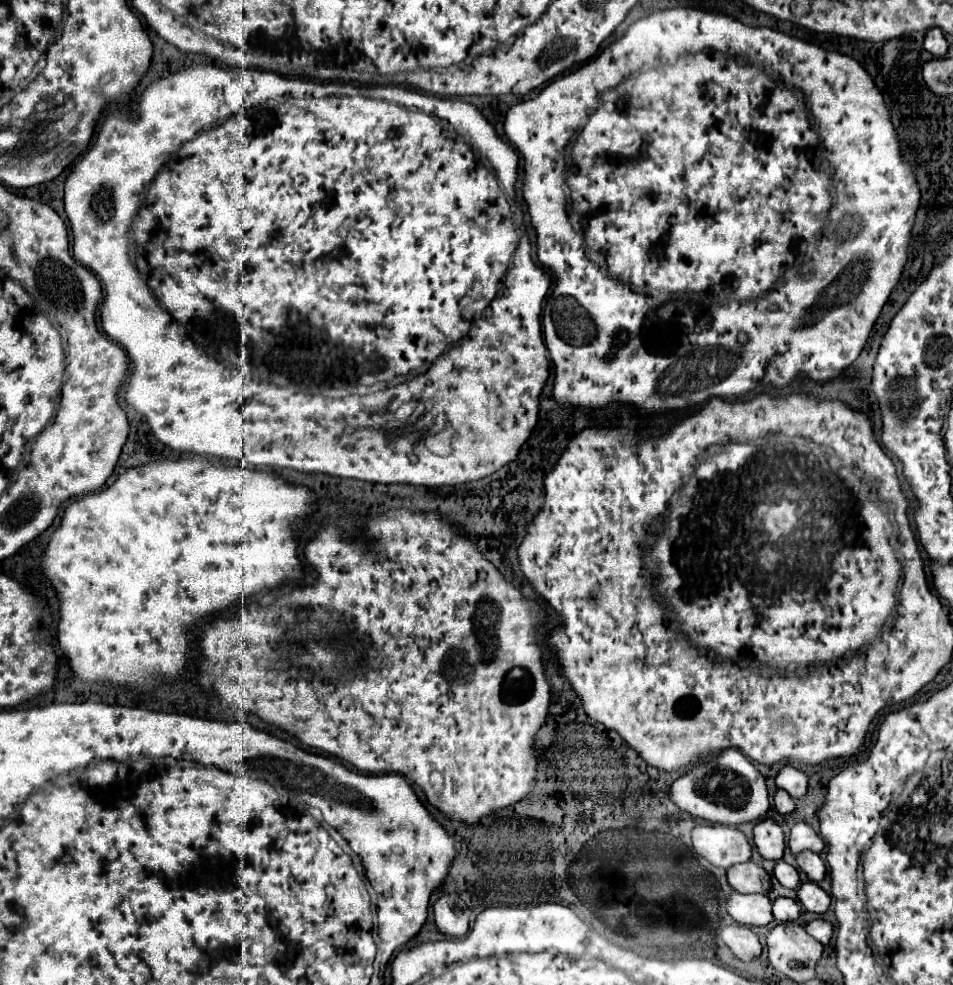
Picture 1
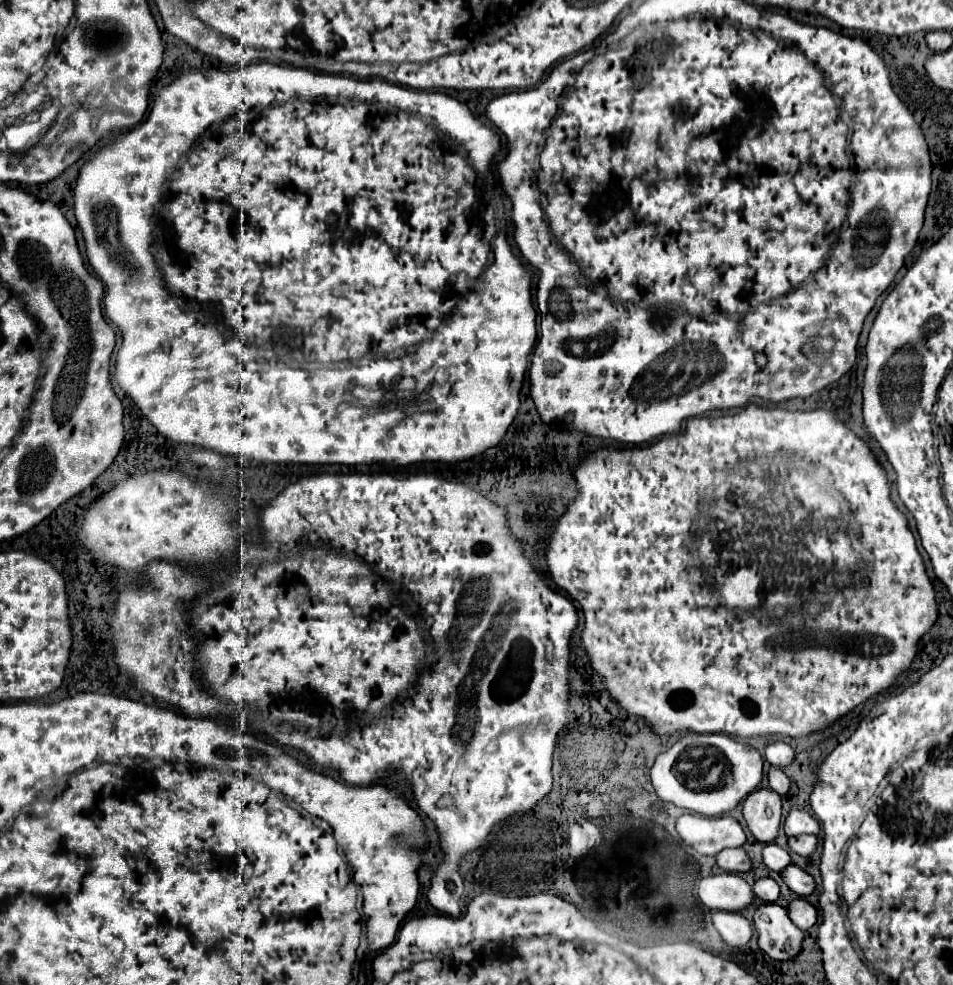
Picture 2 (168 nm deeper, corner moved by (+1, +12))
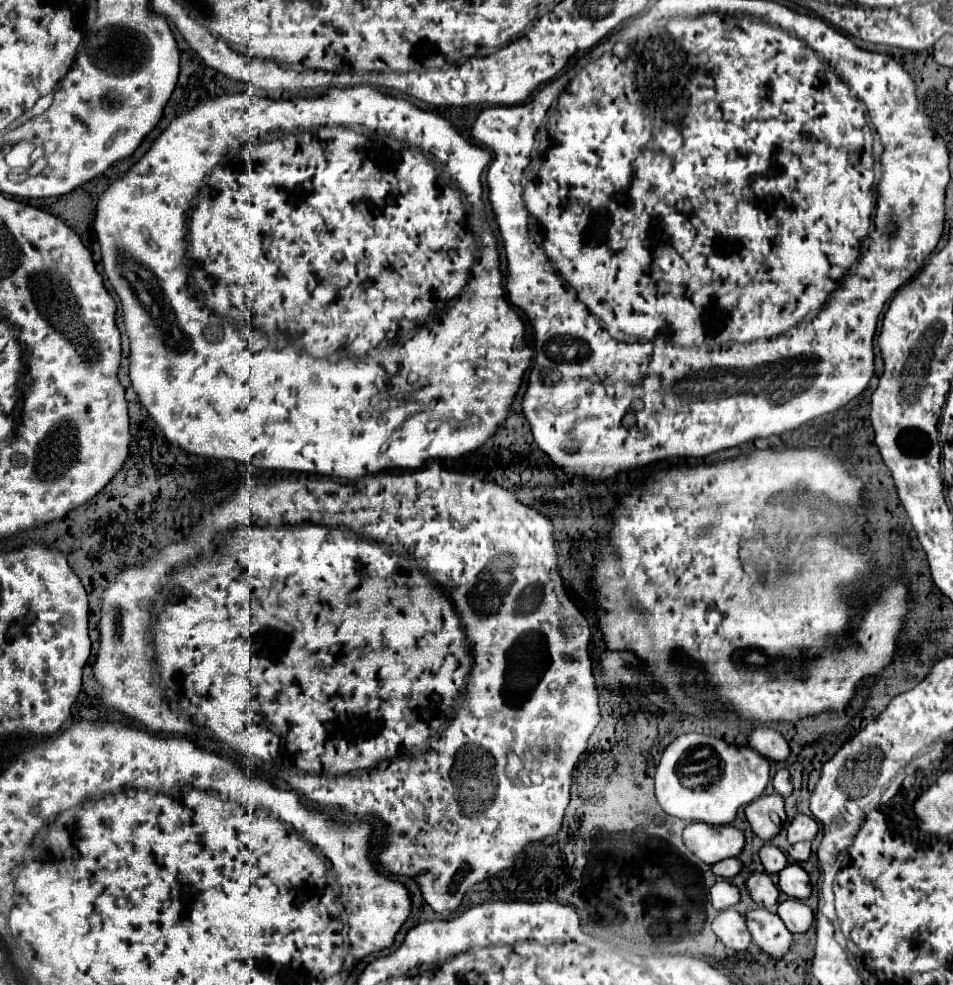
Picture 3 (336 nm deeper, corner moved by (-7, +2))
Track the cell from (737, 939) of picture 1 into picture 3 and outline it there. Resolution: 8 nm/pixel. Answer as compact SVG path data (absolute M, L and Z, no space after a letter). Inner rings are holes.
M723 910L715 922L713 922L713 932L719 936L719 940L737 952L747 950L751 944L751 934L747 932L745 918L737 910Z

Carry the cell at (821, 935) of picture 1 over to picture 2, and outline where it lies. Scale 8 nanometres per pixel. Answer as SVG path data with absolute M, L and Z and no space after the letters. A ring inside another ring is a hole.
M805 898L791 900L787 906L787 914L791 914L791 922L803 932L817 922L817 910Z

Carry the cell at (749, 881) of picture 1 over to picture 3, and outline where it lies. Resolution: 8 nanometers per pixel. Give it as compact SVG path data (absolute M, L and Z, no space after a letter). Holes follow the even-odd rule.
M725 858L713 864L711 868L713 868L713 874L717 874L719 878L735 878L743 870L743 862L739 858Z

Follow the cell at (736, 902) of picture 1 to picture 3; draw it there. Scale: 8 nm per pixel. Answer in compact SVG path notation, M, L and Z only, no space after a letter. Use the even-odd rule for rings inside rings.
M715 882L709 890L711 894L711 902L713 902L713 908L715 910L727 910L735 904L741 902L741 894L739 894L739 888L733 886L731 882Z

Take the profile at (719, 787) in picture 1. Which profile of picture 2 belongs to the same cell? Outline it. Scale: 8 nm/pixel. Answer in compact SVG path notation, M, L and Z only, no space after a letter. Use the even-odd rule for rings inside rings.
M683 734L669 750L661 752L651 768L651 782L663 802L701 816L723 816L757 790L763 778L761 754L727 734Z

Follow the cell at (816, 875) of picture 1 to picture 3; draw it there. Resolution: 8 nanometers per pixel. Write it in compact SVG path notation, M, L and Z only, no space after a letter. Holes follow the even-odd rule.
M797 842L789 848L789 856L793 856L797 862L805 862L811 856L811 842Z

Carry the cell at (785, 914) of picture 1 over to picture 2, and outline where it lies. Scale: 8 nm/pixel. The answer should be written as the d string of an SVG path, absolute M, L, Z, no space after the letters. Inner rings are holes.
M759 878L753 884L753 892L763 902L775 902L779 898L779 884L773 878Z

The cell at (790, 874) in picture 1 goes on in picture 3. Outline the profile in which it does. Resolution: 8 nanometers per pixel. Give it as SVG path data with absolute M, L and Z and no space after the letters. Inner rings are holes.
M765 844L765 846L761 848L759 856L761 856L761 862L763 862L763 866L765 866L765 870L767 870L769 874L779 874L779 872L789 864L789 862L787 862L787 856L785 856L779 848L775 848L775 846L771 846L771 844Z

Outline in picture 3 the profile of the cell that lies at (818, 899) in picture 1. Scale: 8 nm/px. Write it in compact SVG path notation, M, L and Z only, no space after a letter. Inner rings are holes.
M789 864L787 868L783 868L779 874L779 888L791 896L791 898L799 898L799 900L807 900L811 896L811 882L809 882L809 874L797 866L797 864Z

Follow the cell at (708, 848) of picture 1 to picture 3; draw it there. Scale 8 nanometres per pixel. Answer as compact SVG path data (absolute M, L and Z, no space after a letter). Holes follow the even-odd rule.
M693 822L683 830L685 846L705 864L713 866L717 860L739 856L745 848L745 834L733 826L707 826Z

